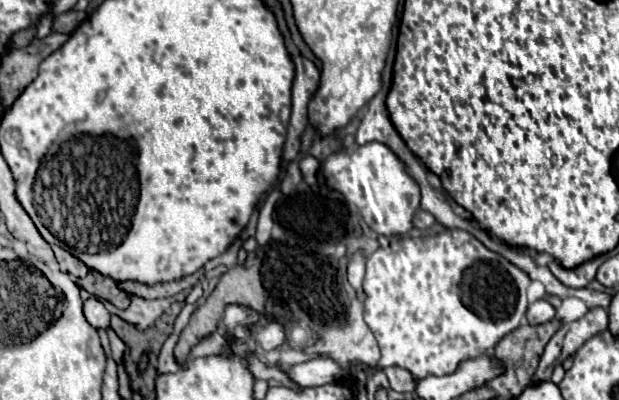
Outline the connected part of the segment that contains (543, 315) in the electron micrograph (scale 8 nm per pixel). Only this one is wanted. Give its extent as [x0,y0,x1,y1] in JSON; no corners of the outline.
[526,299,556,325]

